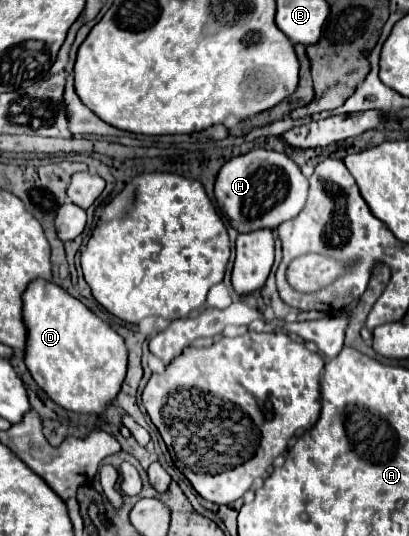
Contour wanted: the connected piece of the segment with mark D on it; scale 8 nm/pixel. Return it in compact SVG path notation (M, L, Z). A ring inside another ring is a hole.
M35 279L27 285L23 293L21 317L27 329L27 347L25 347L25 365L35 379L35 383L61 407L77 413L95 413L101 415L107 403L115 399L119 393L119 385L123 383L123 373L127 373L127 349L123 345L123 337L115 333L105 321L101 321L93 311L89 311L79 299L71 297L63 287Z

